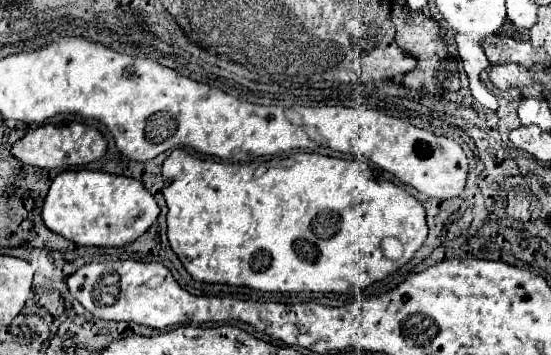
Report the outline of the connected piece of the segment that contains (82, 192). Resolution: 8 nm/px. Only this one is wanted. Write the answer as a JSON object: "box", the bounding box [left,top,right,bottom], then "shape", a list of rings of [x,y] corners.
{"box":[45,170,159,246],"shape":[[[91,170],[61,172],[45,198],[47,228],[77,246],[125,246],[135,242],[157,220],[159,206],[139,180]]]}

